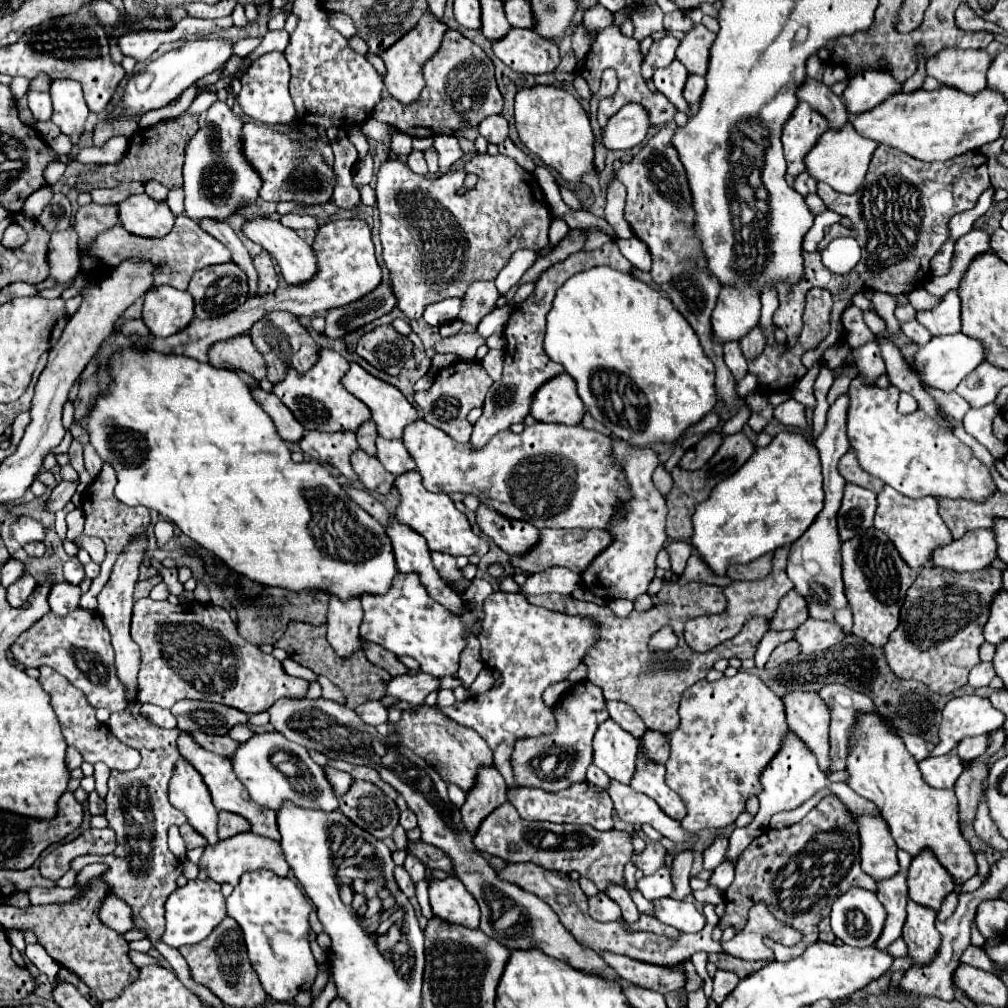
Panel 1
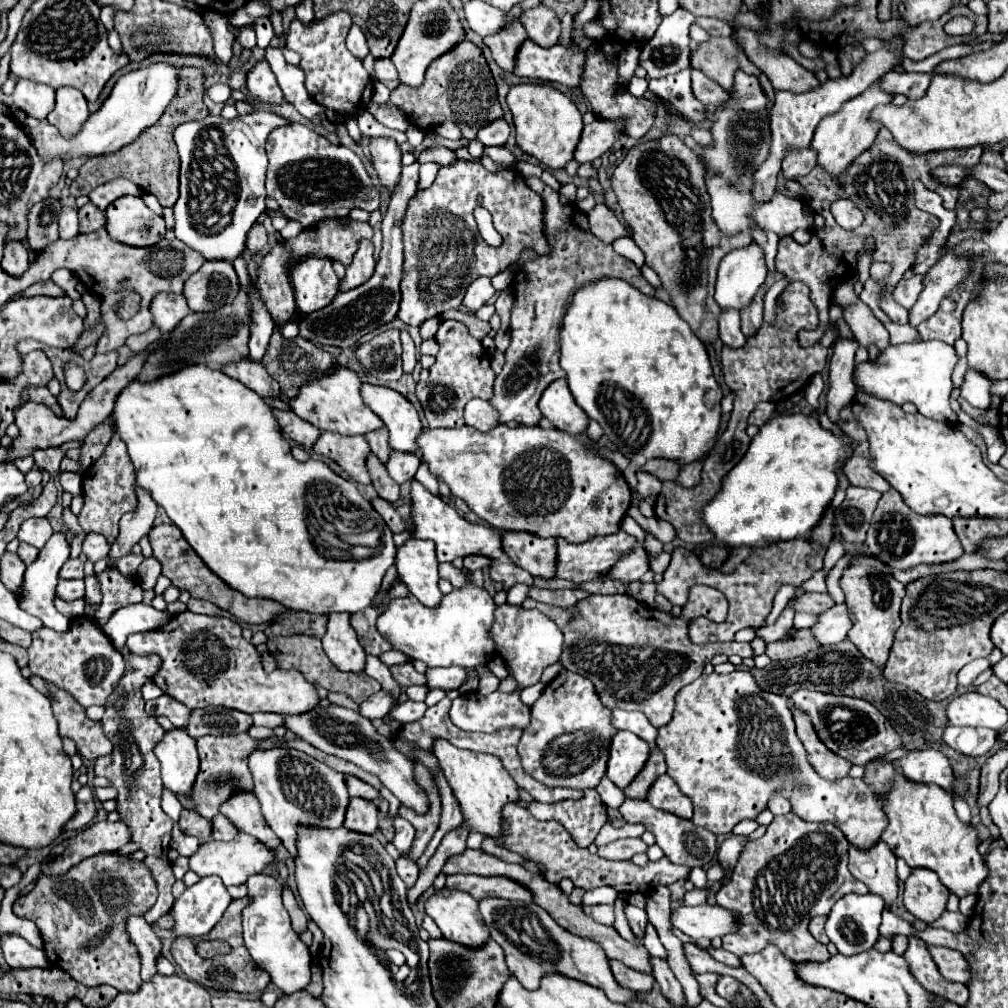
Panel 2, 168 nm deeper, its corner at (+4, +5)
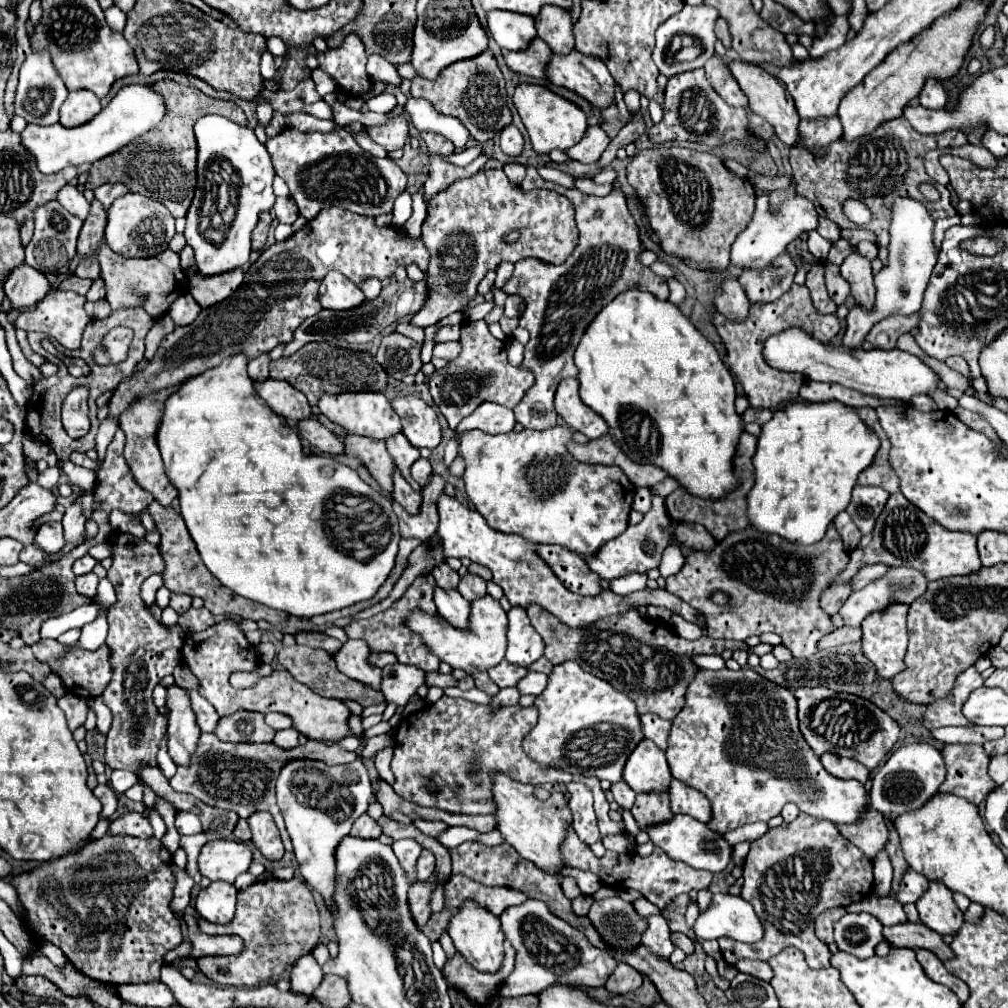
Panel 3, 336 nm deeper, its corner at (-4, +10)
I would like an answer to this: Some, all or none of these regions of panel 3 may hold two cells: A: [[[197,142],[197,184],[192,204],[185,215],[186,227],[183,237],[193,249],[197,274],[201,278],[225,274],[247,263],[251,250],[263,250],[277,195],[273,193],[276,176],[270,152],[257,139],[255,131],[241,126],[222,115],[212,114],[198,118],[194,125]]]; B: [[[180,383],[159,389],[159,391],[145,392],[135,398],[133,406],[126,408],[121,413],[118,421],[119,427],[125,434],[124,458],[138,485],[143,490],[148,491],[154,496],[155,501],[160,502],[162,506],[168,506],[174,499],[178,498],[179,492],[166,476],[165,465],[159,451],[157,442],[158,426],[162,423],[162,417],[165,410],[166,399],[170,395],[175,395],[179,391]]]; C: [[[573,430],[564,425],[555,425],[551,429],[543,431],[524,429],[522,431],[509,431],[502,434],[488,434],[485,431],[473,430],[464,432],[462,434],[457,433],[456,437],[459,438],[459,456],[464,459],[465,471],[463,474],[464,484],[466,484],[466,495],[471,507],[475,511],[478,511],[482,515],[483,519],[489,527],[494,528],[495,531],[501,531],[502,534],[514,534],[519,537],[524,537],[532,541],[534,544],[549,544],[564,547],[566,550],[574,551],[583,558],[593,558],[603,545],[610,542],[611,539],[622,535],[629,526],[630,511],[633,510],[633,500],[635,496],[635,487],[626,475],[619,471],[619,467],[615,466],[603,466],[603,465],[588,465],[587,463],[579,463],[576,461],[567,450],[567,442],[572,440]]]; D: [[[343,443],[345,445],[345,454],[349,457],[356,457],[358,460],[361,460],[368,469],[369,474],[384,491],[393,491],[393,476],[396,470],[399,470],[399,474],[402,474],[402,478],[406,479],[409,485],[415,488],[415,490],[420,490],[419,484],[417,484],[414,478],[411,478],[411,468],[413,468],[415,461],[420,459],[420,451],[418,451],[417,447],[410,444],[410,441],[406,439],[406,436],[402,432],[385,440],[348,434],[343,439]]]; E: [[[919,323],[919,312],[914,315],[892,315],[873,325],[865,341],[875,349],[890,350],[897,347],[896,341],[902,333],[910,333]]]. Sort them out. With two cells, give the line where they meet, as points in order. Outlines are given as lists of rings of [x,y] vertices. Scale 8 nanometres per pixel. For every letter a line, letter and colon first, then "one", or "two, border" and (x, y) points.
A: two, border (271, 212), (263, 210), (258, 215), (257, 222), (250, 233), (251, 249)
B: one
C: one
D: two, border (385, 440), (387, 451), (397, 469)
E: one

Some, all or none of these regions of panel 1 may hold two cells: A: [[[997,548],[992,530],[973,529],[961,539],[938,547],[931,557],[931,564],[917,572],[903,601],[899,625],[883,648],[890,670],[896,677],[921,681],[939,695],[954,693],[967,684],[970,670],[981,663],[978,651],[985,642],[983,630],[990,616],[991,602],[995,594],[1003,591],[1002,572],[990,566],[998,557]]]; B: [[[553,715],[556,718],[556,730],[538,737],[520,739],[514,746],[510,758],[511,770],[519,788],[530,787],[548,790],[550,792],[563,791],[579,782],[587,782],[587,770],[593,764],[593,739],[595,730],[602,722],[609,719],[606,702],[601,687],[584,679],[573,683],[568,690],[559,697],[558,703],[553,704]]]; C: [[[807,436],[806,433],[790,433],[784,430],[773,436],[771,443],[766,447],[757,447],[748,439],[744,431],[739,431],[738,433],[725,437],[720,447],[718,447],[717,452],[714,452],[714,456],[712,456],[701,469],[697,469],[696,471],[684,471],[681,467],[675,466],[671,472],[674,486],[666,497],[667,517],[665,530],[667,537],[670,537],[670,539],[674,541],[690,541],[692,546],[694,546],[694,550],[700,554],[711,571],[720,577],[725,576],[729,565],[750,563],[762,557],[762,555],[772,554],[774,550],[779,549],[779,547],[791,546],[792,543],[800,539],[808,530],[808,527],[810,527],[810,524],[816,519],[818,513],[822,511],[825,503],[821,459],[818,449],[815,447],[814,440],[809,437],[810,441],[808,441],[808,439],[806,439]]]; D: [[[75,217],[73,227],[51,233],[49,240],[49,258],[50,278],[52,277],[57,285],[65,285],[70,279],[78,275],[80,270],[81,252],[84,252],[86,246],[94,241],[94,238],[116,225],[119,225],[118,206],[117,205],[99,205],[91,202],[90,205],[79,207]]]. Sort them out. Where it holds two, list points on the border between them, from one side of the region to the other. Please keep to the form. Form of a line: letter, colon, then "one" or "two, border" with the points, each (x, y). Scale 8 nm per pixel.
A: two, border (930, 565), (942, 566), (958, 571), (977, 570), (991, 566)
B: one
C: two, border (757, 447), (733, 473), (724, 478), (694, 509), (691, 517), (692, 533), (690, 540)
D: two, border (73, 227), (77, 233), (78, 248), (81, 251)

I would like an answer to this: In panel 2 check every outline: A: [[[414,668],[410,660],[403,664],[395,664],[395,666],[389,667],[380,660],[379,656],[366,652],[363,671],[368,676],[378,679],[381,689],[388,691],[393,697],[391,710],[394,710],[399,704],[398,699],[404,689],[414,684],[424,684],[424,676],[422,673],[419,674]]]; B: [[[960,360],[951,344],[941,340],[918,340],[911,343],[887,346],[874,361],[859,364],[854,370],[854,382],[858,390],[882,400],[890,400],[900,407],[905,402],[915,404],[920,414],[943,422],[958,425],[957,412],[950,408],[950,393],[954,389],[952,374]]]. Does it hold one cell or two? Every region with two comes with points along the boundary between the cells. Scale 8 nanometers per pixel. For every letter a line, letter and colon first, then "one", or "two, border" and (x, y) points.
A: two, border (389, 667), (391, 677), (403, 690)
B: one

